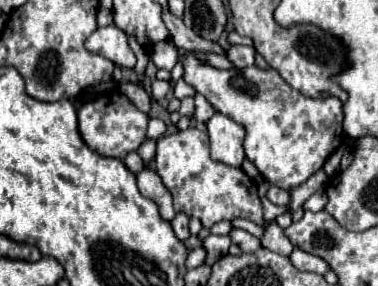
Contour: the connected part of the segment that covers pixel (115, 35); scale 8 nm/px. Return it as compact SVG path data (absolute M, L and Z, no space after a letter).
M115 24L105 26L105 28L97 28L85 40L85 48L93 54L99 54L99 56L111 60L113 64L127 66L127 68L135 66L135 54L129 48L127 34L121 28L117 28Z

